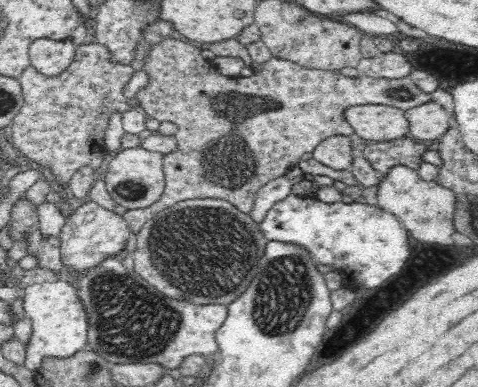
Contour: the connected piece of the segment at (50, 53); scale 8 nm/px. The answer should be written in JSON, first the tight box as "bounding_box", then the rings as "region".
{"bounding_box":[29,38,78,77],"region":[[[42,38],[29,48],[31,66],[46,77],[59,76],[73,62],[78,46],[70,38],[62,41]]]}

